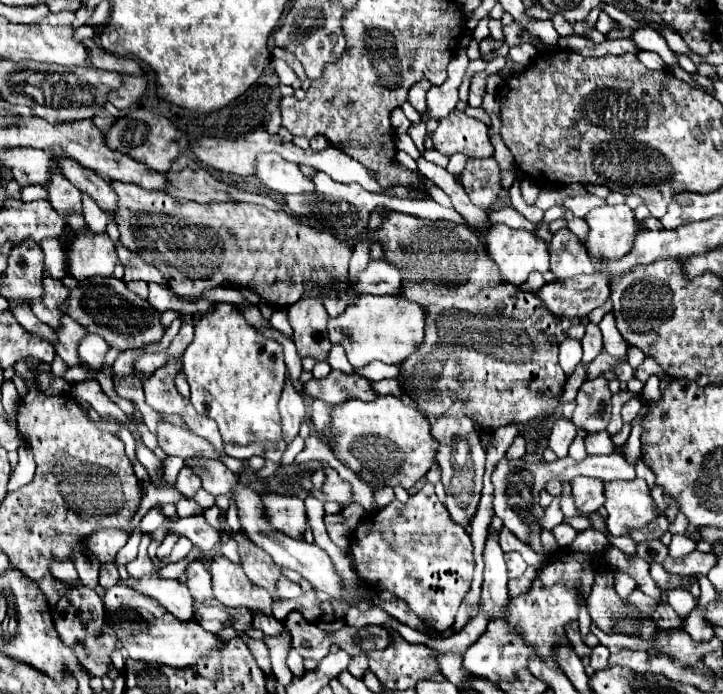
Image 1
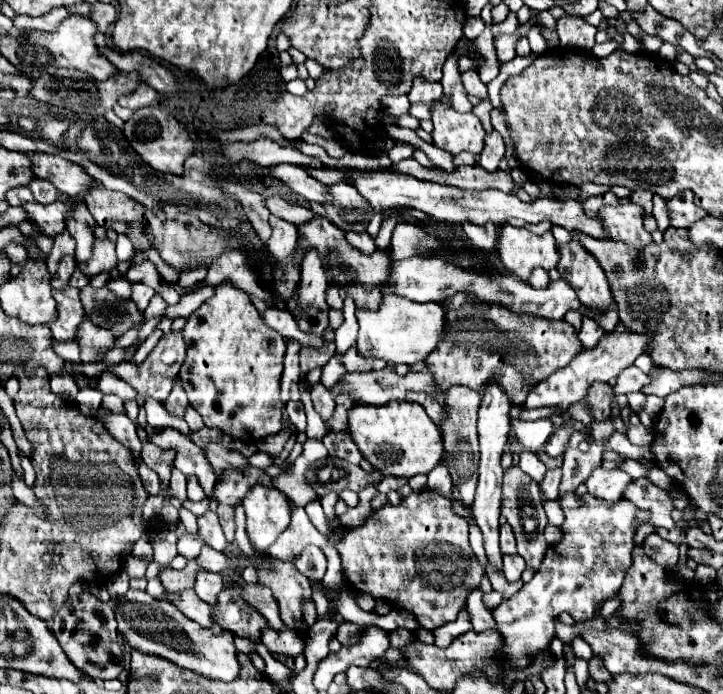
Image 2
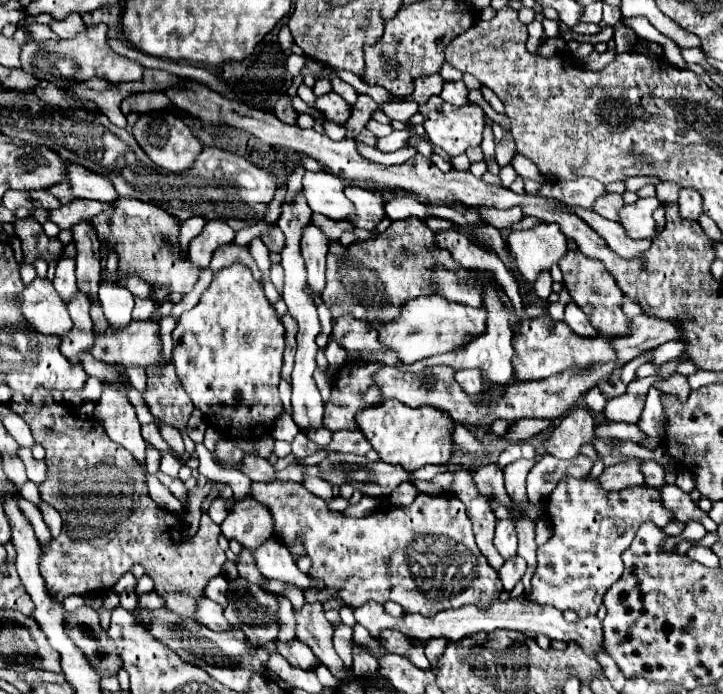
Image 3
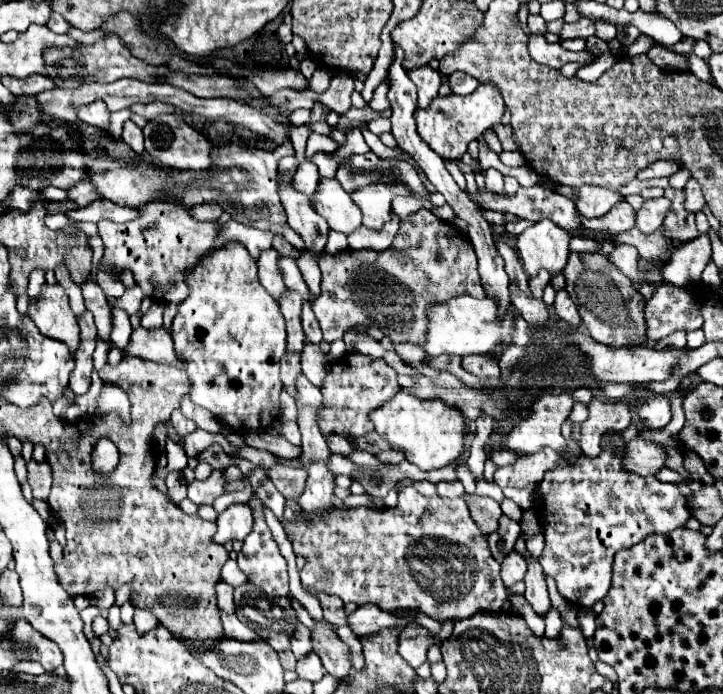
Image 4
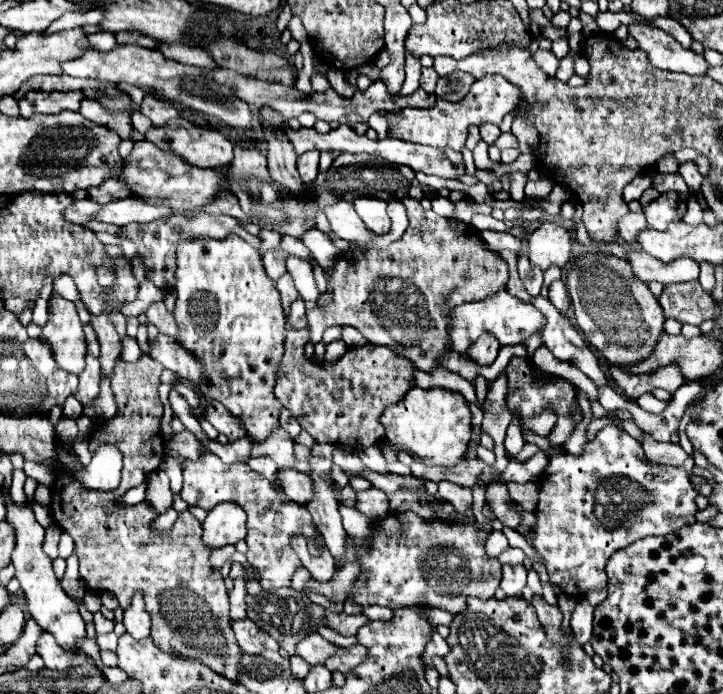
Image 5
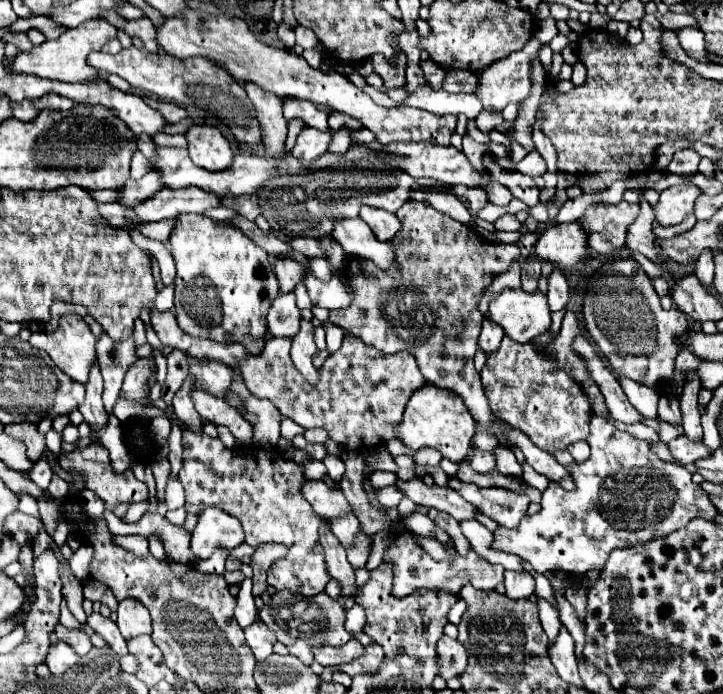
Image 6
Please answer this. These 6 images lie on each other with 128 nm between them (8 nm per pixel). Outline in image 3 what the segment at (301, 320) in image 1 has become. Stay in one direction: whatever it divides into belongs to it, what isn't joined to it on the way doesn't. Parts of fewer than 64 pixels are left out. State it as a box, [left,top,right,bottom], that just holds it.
[300,222,328,292]

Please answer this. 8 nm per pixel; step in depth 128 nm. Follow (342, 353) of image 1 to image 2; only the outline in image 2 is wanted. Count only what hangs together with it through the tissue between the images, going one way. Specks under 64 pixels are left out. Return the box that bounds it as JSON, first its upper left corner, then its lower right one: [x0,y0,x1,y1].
[300,342,382,372]

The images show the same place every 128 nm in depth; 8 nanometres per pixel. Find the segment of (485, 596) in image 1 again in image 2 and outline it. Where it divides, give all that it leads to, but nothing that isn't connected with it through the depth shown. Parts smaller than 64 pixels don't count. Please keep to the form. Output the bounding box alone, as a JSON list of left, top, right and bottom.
[472,382,510,568]

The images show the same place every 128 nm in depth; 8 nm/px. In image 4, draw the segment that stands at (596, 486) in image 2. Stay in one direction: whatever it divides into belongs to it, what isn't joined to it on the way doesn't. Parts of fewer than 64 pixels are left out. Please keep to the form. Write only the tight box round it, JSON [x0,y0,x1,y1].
[628,436,668,476]

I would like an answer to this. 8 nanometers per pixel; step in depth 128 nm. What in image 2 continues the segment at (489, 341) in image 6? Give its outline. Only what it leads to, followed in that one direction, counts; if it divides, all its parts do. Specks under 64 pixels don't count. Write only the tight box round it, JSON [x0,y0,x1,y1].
[440,386,480,506]

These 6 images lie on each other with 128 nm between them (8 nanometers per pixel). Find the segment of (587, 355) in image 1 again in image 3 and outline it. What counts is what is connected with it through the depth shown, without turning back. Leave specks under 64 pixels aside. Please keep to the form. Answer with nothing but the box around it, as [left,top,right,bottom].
[564,302,596,336]

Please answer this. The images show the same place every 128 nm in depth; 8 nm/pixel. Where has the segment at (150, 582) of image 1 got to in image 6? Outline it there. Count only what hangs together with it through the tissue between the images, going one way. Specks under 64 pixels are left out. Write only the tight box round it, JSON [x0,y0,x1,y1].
[244,620,276,662]

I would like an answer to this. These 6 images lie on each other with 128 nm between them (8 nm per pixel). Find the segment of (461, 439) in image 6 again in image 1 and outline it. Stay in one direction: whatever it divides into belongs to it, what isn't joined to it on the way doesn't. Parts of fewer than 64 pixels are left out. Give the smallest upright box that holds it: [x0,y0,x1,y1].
[330,396,440,490]

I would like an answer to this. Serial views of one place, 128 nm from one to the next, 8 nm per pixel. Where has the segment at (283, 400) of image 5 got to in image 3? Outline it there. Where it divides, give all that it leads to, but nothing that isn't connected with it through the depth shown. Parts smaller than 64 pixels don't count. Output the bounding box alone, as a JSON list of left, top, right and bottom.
[324,360,382,432]

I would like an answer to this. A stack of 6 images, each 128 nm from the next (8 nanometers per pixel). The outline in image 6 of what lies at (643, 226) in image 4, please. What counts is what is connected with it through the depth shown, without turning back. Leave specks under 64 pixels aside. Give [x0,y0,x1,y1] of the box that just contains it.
[654,184,700,226]

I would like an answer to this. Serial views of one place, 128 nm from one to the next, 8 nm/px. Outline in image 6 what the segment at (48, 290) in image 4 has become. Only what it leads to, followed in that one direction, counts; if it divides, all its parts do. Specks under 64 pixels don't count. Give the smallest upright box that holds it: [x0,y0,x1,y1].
[30,314,96,384]

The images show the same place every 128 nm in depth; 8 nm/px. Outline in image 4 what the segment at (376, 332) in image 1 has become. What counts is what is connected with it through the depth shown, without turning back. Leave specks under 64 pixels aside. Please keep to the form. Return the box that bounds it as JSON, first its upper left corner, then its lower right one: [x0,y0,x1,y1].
[424,294,516,356]

